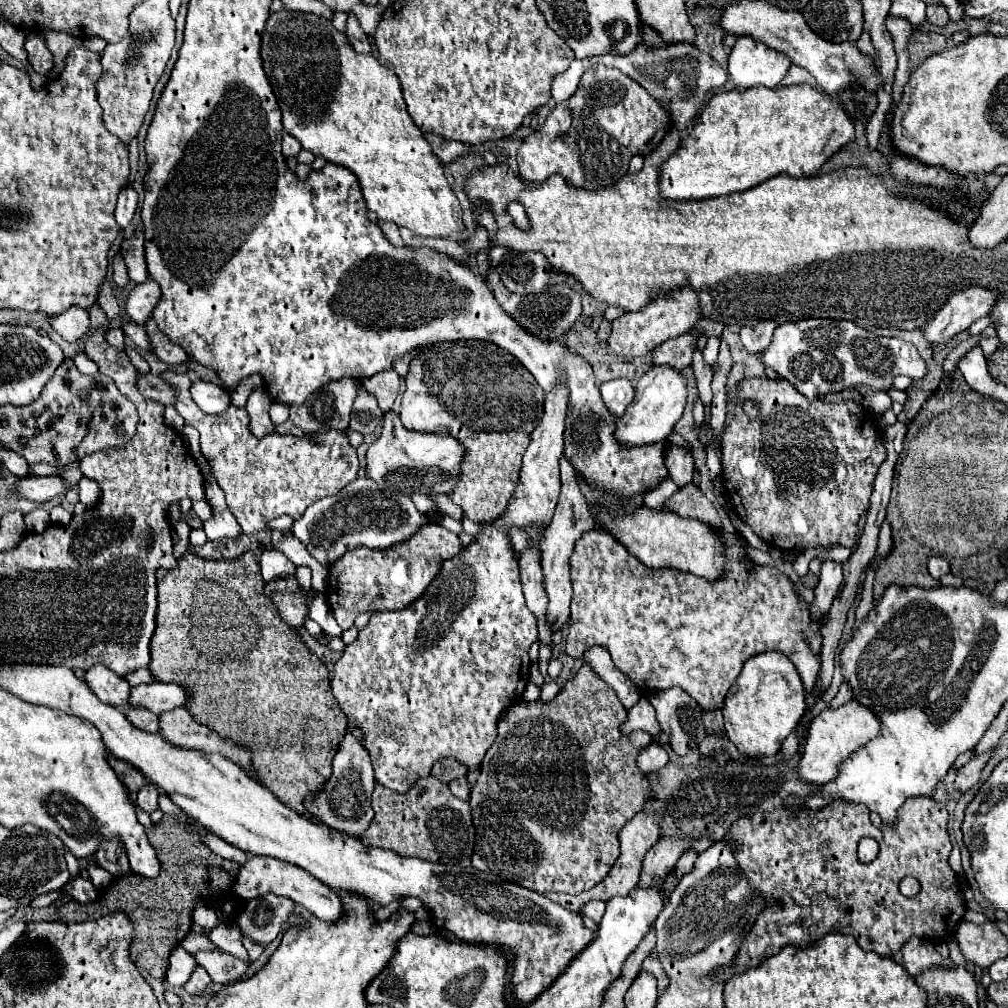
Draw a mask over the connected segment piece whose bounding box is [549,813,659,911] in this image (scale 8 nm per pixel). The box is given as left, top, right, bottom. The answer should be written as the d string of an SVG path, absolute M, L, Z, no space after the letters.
M637 813L635 819L631 819L619 833L619 843L621 843L621 855L619 859L615 861L611 873L599 883L595 885L595 889L591 891L585 891L577 897L571 897L571 895L561 895L561 893L551 893L549 897L559 901L559 905L571 909L571 911L579 911L579 907L587 901L593 901L593 899L601 899L601 901L611 901L613 897L625 897L627 893L631 893L635 889L635 885L639 883L639 871L641 871L641 861L645 857L645 853L659 841L659 827L657 827L657 821L659 821L659 815L647 815L647 813Z

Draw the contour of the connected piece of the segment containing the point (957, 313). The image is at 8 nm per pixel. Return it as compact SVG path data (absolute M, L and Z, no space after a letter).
M969 287L961 293L955 293L947 301L947 305L939 309L933 321L925 325L925 339L929 341L929 345L947 343L955 335L969 329L969 325L977 319L989 315L995 301L995 295L983 287Z

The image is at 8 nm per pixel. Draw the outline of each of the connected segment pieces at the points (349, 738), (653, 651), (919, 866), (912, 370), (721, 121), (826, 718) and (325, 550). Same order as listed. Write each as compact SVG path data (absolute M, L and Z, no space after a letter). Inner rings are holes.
M349 729L333 759L331 779L327 781L327 785L321 793L309 795L309 799L305 803L307 803L307 809L317 819L321 819L327 827L333 827L333 829L359 837L373 819L373 809L371 809L373 787L375 787L375 773L373 773L371 757L363 745L363 733L361 733L361 729Z
M591 529L591 531L585 531L579 541L575 543L575 553L571 555L571 579L573 579L573 601L571 601L571 627L569 627L569 635L567 635L567 641L565 641L565 651L567 655L571 657L583 657L583 653L593 647L593 645L605 645L613 657L613 663L617 665L617 669L621 669L641 691L645 693L653 693L653 691L667 691L667 689L673 689L673 687L679 687L683 691L687 691L705 711L711 711L711 709L721 709L723 707L723 699L729 691L729 687L733 685L733 681L737 679L743 663L753 657L753 655L759 655L759 653L767 653L767 651L779 651L783 653L795 667L797 667L797 673L807 689L807 693L813 689L815 685L815 679L817 679L817 671L821 667L821 661L819 661L819 651L821 651L821 633L819 633L819 627L813 623L811 625L811 617L809 617L809 605L803 601L803 597L799 595L797 599L797 591L795 591L795 585L793 581L773 569L773 567L759 567L759 565L753 565L753 563L745 563L749 561L749 553L747 553L747 547L745 547L745 539L737 533L727 533L727 531L719 531L715 529L719 541L723 541L723 555L725 555L725 573L721 579L715 579L715 581L709 581L705 577L697 577L697 575L691 575L691 573L683 573L683 571L677 571L677 569L649 569L645 567L639 559L631 557L613 537L609 537L609 533L603 533L599 529Z
M929 797L907 799L903 803L903 809L899 809L899 825L895 829L887 829L887 825L881 825L881 829L877 829L869 821L869 809L865 805L853 805L851 801L835 799L817 811L795 811L781 807L769 813L761 811L739 817L725 833L725 839L735 845L733 857L739 869L747 875L749 887L759 893L765 905L759 911L753 927L745 933L743 943L735 953L735 959L729 965L721 967L723 983L727 983L735 975L741 975L747 969L759 967L765 959L779 953L787 945L803 947L803 937L807 937L807 945L811 945L813 941L825 937L831 931L853 935L863 951L875 951L881 957L891 957L899 953L913 935L933 941L945 939L955 931L955 925L963 919L963 913L967 909L961 893L961 883L947 865L951 853L947 811L943 805L937 805ZM863 837L875 837L875 841L879 843L879 855L869 865L861 865L857 859L857 843ZM903 877L915 877L919 881L921 889L915 897L905 897L899 891L899 883Z
M803 319L779 325L771 345L761 351L759 361L791 381L809 401L827 391L845 391L851 385L887 389L895 375L925 375L925 363L911 343L905 341L903 347L899 337L879 337L851 321L839 319Z
M795 85L795 89L751 87L725 91L707 103L707 107L697 117L697 123L693 123L683 135L677 151L661 165L659 191L663 199L703 201L747 191L781 173L787 173L795 179L805 175L811 177L835 151L839 151L849 141L853 141L853 123L841 103L823 91L811 89L809 85Z
M851 699L849 703L845 703L845 705L837 707L837 709L821 711L811 721L805 753L799 759L799 775L801 775L801 779L807 781L807 783L827 783L827 781L833 781L839 775L841 763L847 757L851 757L853 751L861 749L871 739L879 737L879 733L881 733L879 717L871 709L859 705L859 701L855 701L855 699Z
M359 477L351 485L343 487L341 495L331 495L315 501L315 505L305 509L305 513L293 523L291 531L319 563L331 565L355 547L381 551L395 543L401 543L411 537L411 533L415 533L419 525L425 523L427 517L415 509L407 495L387 495L383 489L379 489L379 485L373 485L371 479Z

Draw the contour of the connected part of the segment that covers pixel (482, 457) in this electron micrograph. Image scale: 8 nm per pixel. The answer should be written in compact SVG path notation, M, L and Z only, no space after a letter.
M455 341L439 343L417 355L405 377L407 389L401 401L401 423L405 429L421 433L443 433L455 437L463 445L463 463L457 483L451 491L451 501L463 509L463 517L473 523L491 521L503 513L515 481L519 479L519 465L531 441L531 433L543 417L545 391L535 377L505 349L487 341Z

